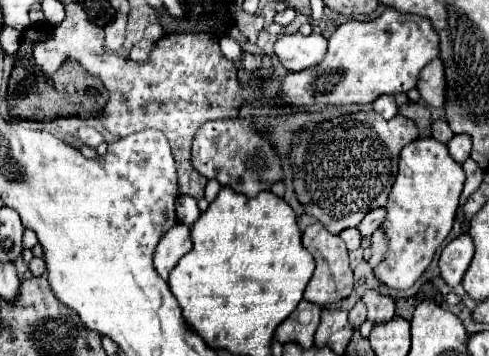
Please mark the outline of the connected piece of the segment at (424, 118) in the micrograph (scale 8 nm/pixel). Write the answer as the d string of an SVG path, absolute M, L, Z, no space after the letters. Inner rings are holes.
M410 101L410 103L402 105L398 111L400 111L400 115L404 115L416 123L416 127L420 129L420 137L430 137L432 119L430 119L430 109L424 103L420 103L420 101L412 103Z

